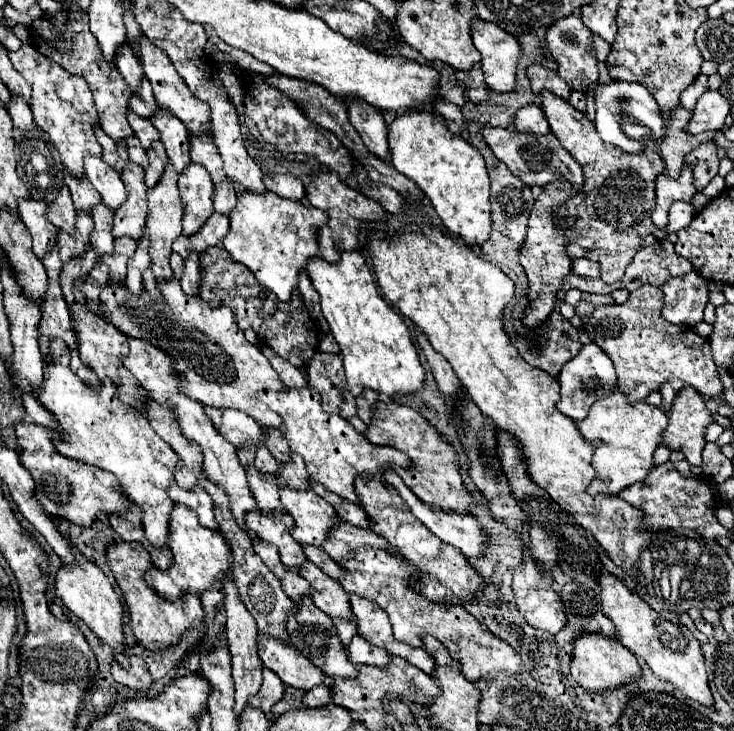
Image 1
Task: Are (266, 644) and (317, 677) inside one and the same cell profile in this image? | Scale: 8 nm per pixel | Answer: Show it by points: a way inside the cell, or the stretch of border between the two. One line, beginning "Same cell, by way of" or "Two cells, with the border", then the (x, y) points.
Same cell, by way of (282, 656)

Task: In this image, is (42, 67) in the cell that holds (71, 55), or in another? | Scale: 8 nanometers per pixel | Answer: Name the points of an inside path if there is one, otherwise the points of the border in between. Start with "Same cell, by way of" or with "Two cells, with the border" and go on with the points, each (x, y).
Two cells, with the border (33, 43), (36, 50), (40, 51), (40, 54), (43, 54), (47, 59), (59, 64), (65, 71), (85, 79), (91, 88), (95, 105)

